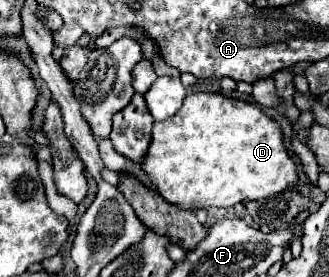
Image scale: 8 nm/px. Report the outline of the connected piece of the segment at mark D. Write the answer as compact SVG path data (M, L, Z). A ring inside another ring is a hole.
M191 93L171 119L157 121L153 125L153 139L141 167L153 183L157 183L159 195L181 209L231 207L241 201L283 193L299 181L297 165L283 143L281 125L267 117L259 105L225 97L221 93Z

